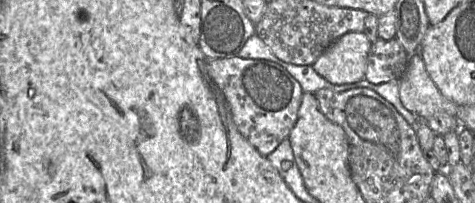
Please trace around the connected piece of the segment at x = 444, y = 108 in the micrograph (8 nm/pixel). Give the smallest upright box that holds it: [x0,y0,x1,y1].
[400,53,458,120]

